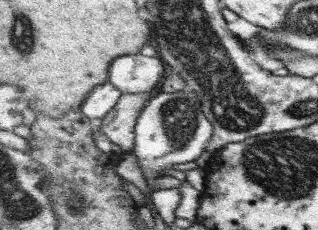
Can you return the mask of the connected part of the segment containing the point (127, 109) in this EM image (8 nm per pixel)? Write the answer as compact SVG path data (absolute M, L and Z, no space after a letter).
M149 92L124 93L102 120L100 133L120 146L123 152L132 152L136 147L135 131L139 116L153 95Z

